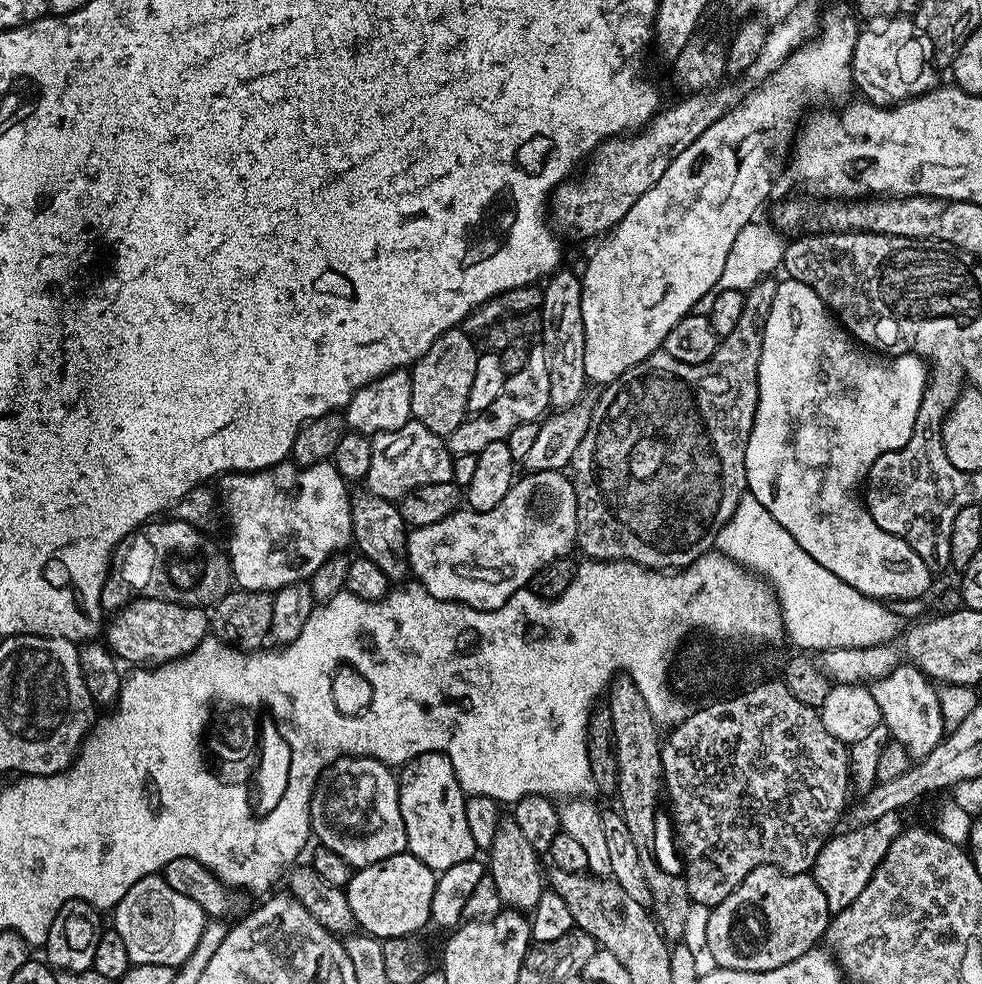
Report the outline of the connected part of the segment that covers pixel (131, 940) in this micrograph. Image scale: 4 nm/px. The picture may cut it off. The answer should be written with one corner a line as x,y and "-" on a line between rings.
163,875
139,879
115,908
113,931
122,937
132,964
170,965
178,968
188,960
208,925
208,917
194,900
168,885

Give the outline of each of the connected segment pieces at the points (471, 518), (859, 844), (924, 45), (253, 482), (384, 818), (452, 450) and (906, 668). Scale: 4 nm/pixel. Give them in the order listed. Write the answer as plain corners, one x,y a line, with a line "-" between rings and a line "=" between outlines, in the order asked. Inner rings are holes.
563,471
528,472
513,480
506,498
502,498
494,510
477,513
458,510
440,522
411,529
408,566
420,587
434,594
434,598
454,600
474,610
498,610
516,592
527,589
530,578
534,578
542,566
567,557
575,543
576,488
571,479
=
897,813
882,814
872,824
862,824
853,827
853,832
844,832
825,839
820,846
820,852
816,855
816,864
810,873
816,885
826,894
829,913
835,914
846,910
866,890
866,882
874,874
876,867
886,858
886,850
898,838
902,831
901,817
=
893,16
885,19
876,26
868,26
861,31
854,42
854,54
852,55
852,82
857,93
861,92
863,99
870,104
878,104
883,108
890,108
894,104
900,104
903,100
912,100
916,96
926,94
930,89
937,87
936,68
928,59
933,59
934,53
927,41
917,35
918,29
915,19
908,16
-
896,36
904,36
896,41
=
285,462
275,464
269,468
263,468
257,472
225,472
219,477
220,492
218,488
218,500
222,505
222,512
228,515
228,524
232,527
232,533
228,536
226,551
228,560
232,564
232,579
237,589
246,591
262,591
269,594
275,594
280,588
285,588
291,584
308,582
312,579
315,571
327,559
336,552
343,552
352,544
352,502
350,499
349,485
340,477
338,470
331,462
318,463
300,467
295,462
=
344,756
320,773
316,788
310,798
310,822
312,836
323,847
334,850
338,858
346,858
352,869
365,868
382,858
405,851
408,846
406,826
402,822
400,809
400,781
397,773
389,765
376,760
373,756
=
536,346
517,372
507,373
502,394
494,398
494,402
490,402
486,410
469,415
448,435
446,438
448,453
454,458
460,456
475,458
482,450
486,450
486,446
490,446
490,442
507,440
514,426
522,426
531,420
539,421
549,411
551,402
550,370
546,366
546,354
543,347
=
907,662
901,663
881,680
871,681
870,687
874,694
874,702
878,702
882,723
888,728
891,739
899,742
907,750
909,757
923,758
928,756
930,750
937,748
945,739
946,725
943,720
939,691
934,687
933,681
929,680
919,668
914,668

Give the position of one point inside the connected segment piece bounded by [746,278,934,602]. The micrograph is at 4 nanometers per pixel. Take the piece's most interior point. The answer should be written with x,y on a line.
826,410

